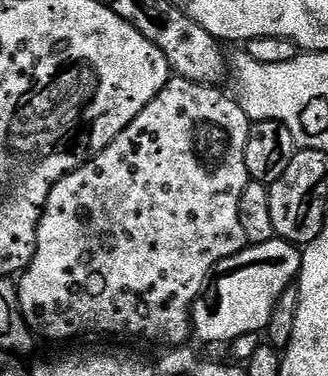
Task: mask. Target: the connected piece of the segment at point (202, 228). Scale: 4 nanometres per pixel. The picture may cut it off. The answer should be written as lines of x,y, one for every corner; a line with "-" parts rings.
178,78
168,80
166,86
157,94
157,98
153,98
153,102
149,102
149,106
145,106
145,110
141,110
141,114
137,114
137,118
133,118
133,122
129,122
129,126
125,126
125,130
121,130
121,134
117,134
117,138
113,138
113,142
109,142
109,146
105,146
105,150
95,152
88,159
87,163
81,165
77,170
73,170
67,176
61,177
56,182
53,190
49,194
49,198
45,202
43,213
39,219
37,242
35,243
35,257
31,259
31,265
26,268
17,280
19,309
23,315
23,321
27,323
28,328
31,329
36,337
42,338
44,336
47,340
75,340
78,336
128,336
131,340
148,340
151,344
167,344
163,346
171,350
186,345
190,341
187,339
192,339
191,304
201,294
201,290
204,284
207,283
207,276
213,270
213,266
217,266
217,262
221,262
225,258
237,254
241,249
248,247
245,230
241,230
241,218
237,214
237,206
241,202
241,190
245,190
245,186
249,183
247,167
245,166
245,142
249,138
252,121
248,120
245,110
241,110
238,99
232,98
230,95
227,97
222,92
223,90
219,86
198,84
192,80
180,80

